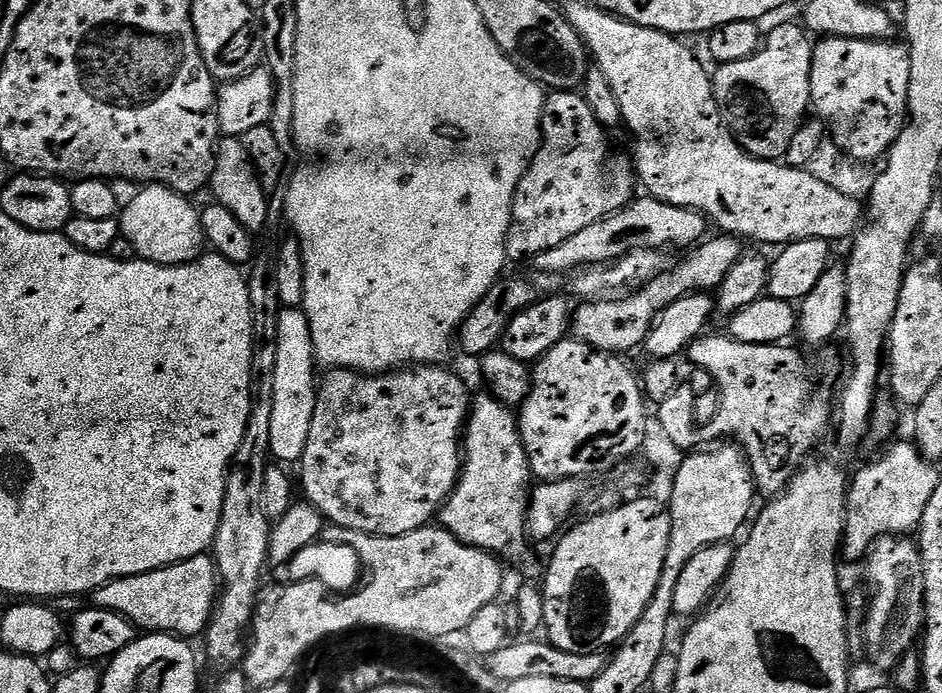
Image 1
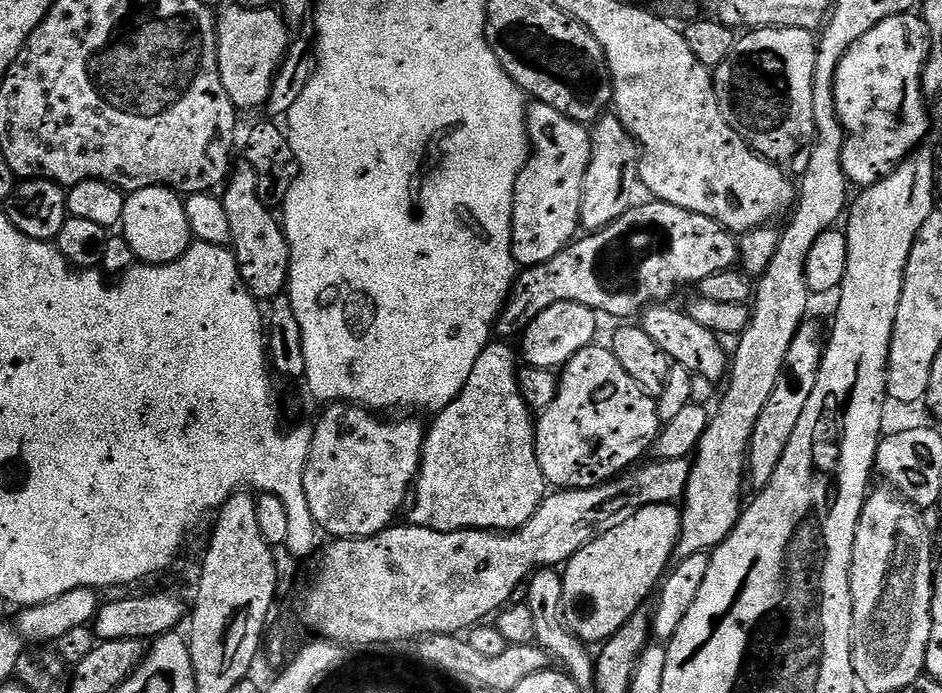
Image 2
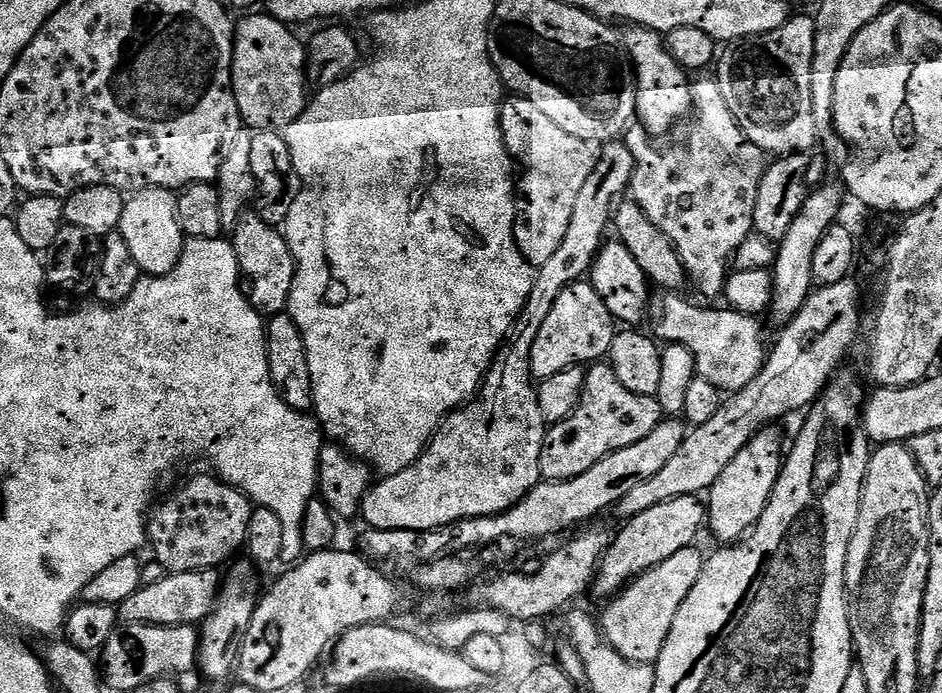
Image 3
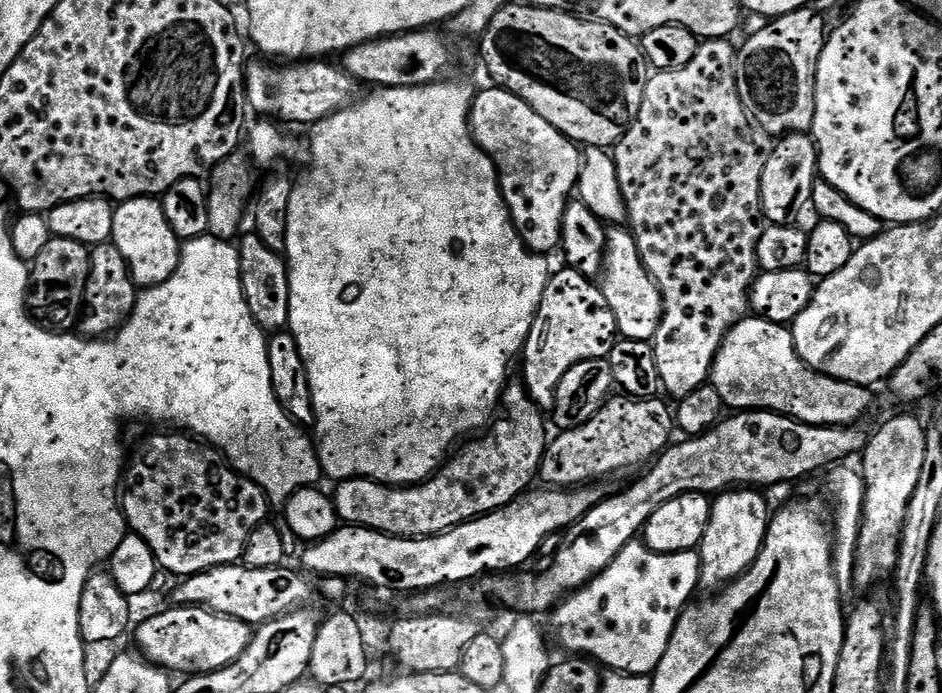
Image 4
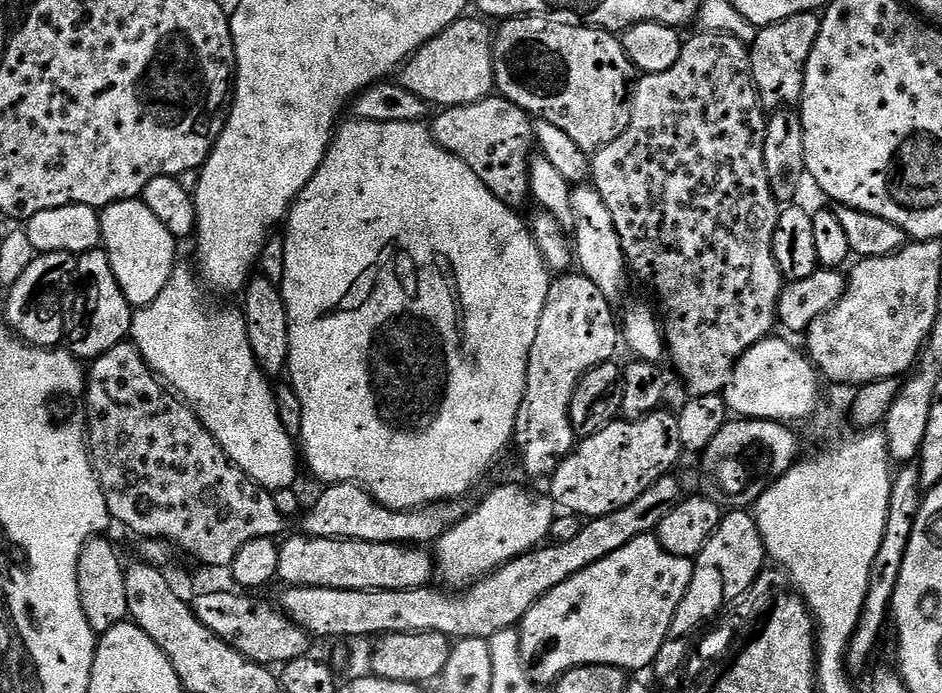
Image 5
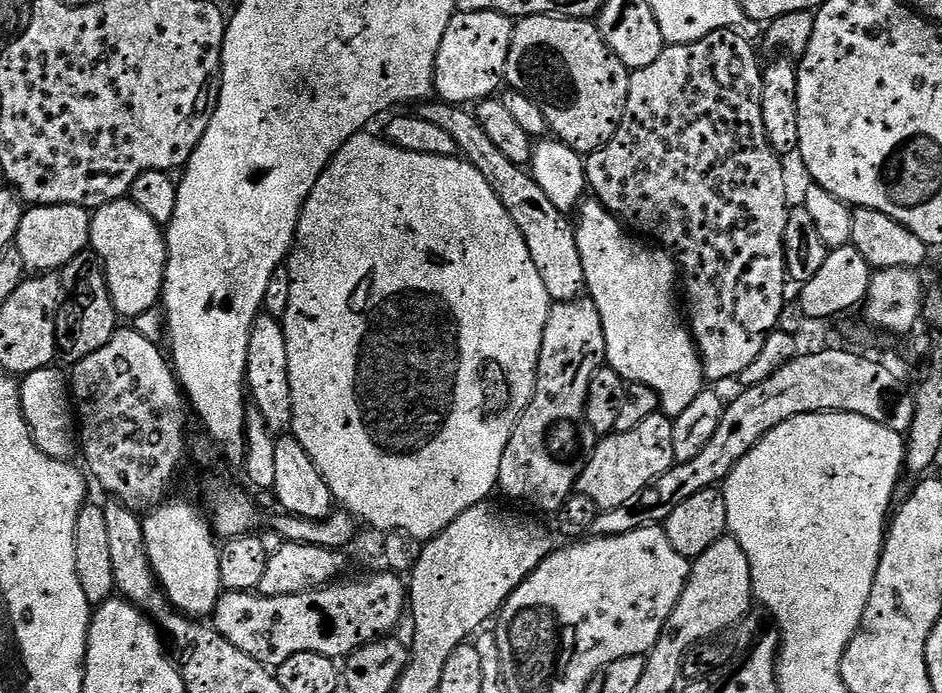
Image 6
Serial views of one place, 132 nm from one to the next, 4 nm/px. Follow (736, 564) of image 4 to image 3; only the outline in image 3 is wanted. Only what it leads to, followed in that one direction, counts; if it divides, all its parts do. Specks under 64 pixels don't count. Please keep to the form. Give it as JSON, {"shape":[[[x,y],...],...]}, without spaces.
{"shape":[[[776,426],[763,428],[758,435],[752,439],[738,454],[734,454],[730,466],[722,470],[722,474],[714,482],[714,486],[709,488],[706,493],[706,524],[721,541],[724,546],[731,546],[747,537],[755,529],[756,523],[762,518],[766,506],[772,497],[774,486],[780,477],[782,467],[782,453],[785,451],[786,444],[780,441],[780,432]]]}

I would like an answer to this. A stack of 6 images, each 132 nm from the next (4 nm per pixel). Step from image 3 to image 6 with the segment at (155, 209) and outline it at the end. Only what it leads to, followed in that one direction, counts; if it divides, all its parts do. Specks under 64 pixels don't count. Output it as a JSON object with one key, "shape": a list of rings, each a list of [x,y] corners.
{"shape":[[[131,198],[115,200],[91,213],[92,238],[90,248],[104,266],[104,277],[108,279],[108,289],[112,304],[121,317],[135,318],[144,312],[151,312],[161,303],[164,291],[164,271],[168,261],[168,242],[161,225],[146,214]]]}

